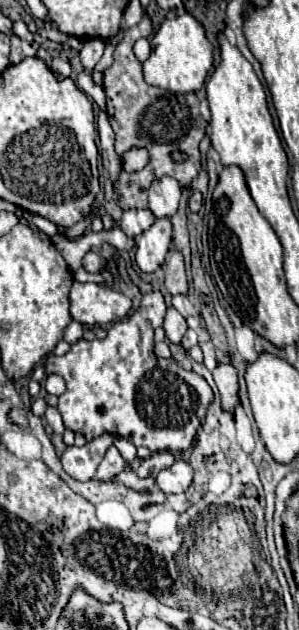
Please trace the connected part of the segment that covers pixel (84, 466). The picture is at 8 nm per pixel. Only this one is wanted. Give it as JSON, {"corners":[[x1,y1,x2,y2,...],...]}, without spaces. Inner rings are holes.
{"corners":[[105,433,83,447,67,447,61,457,63,469,77,481,89,481,95,477,95,471,103,459,105,451,111,445,113,445,113,435]]}

